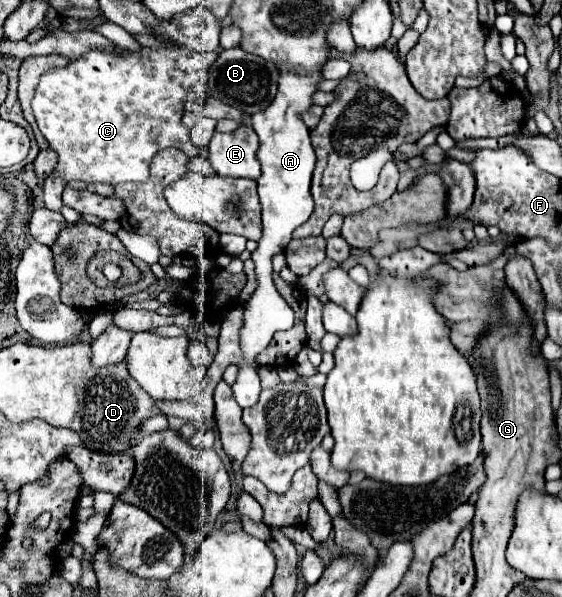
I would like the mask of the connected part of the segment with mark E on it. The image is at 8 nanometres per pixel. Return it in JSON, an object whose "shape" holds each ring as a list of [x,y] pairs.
{"shape":[[[240,124],[234,132],[214,132],[208,146],[208,160],[220,176],[258,180],[260,164],[256,160],[256,150],[256,132],[252,126]]]}

